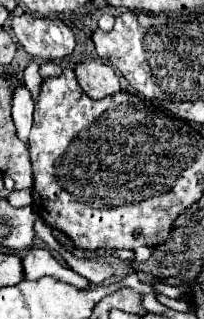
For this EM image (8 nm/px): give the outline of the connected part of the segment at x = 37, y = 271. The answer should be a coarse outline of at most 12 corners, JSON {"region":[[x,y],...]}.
{"region":[[31,249],[23,257],[27,281],[51,275],[77,289],[89,281],[63,267],[47,249]]}

